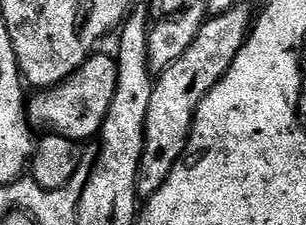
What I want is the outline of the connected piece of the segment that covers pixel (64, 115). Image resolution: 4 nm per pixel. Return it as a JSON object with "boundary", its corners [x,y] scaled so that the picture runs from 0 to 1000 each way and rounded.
{"boundary":[[[356,231],[288,253],[281,280],[235,333],[216,342],[196,378],[118,409],[85,471],[88,511],[105,560],[131,556],[141,582],[225,627],[268,636],[320,613],[324,578],[356,511],[356,458],[369,458],[369,404],[382,404],[382,280]]]}

